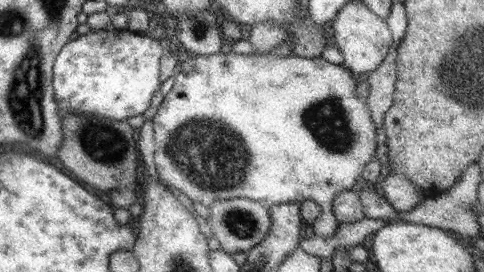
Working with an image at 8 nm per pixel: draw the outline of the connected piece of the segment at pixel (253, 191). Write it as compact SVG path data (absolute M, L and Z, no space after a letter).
M235 52L199 56L183 55L182 70L175 77L174 86L169 89L169 94L152 119L157 173L165 183L176 187L189 199L202 203L206 207L213 202L233 198L252 199L264 204L314 201L322 207L322 212L318 215L316 226L313 228L314 233L319 237L332 238L339 224L332 210L333 200L342 191L351 189L361 178L364 167L377 158L377 124L371 117L371 110L365 103L366 99L357 97L357 86L360 80L347 68L330 63L322 57L307 59L295 55L280 56L271 53L245 55Z

